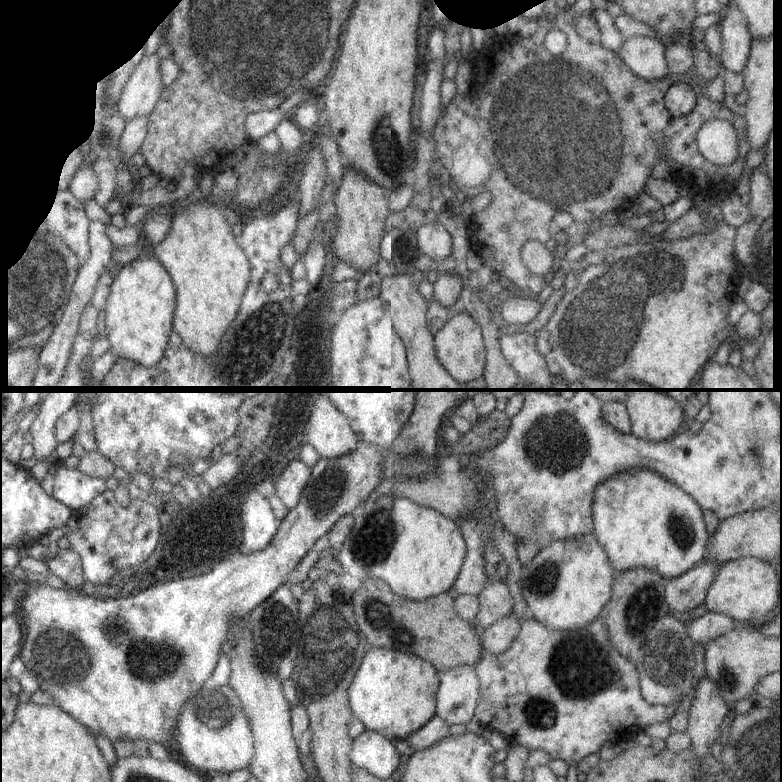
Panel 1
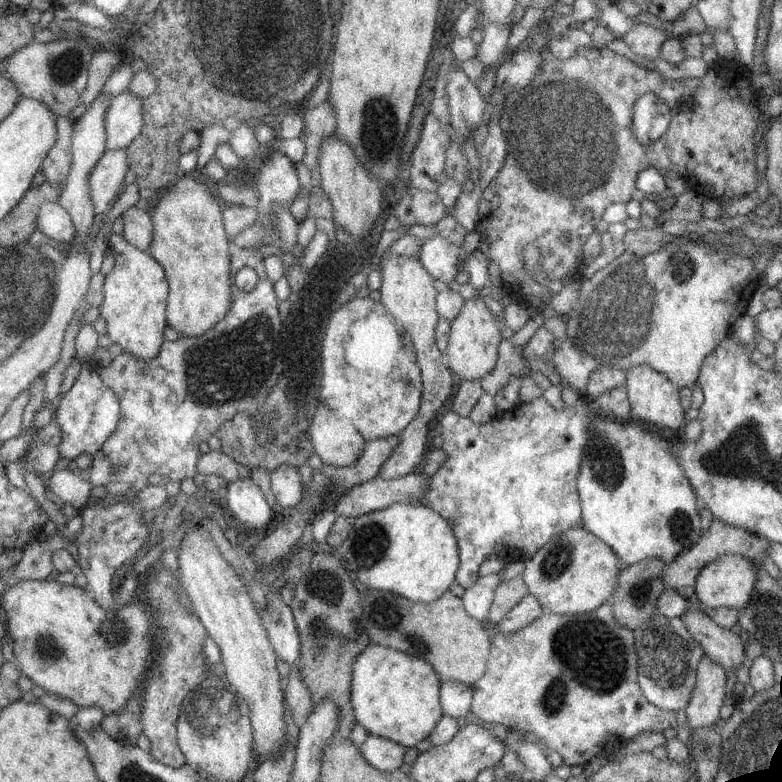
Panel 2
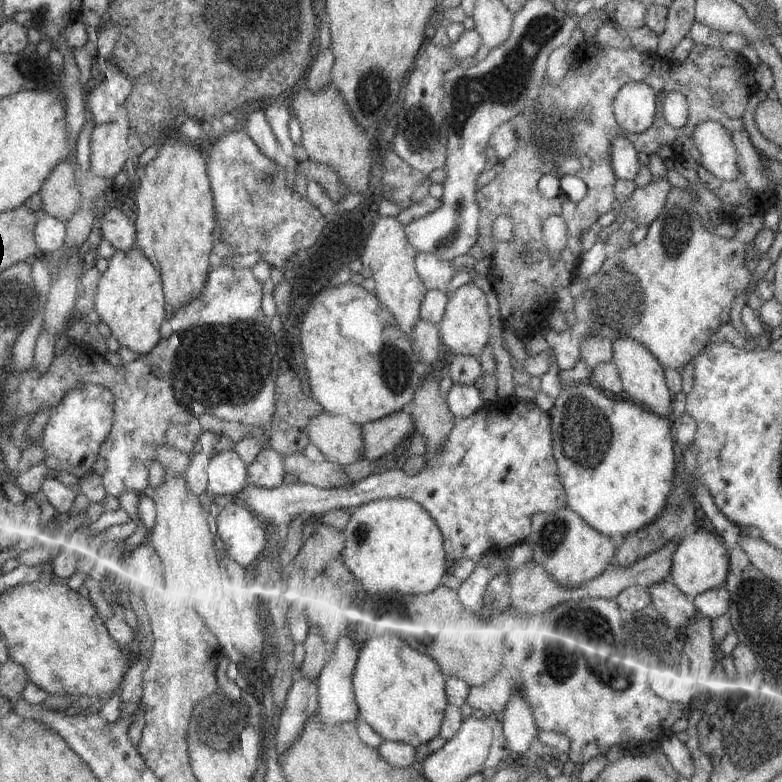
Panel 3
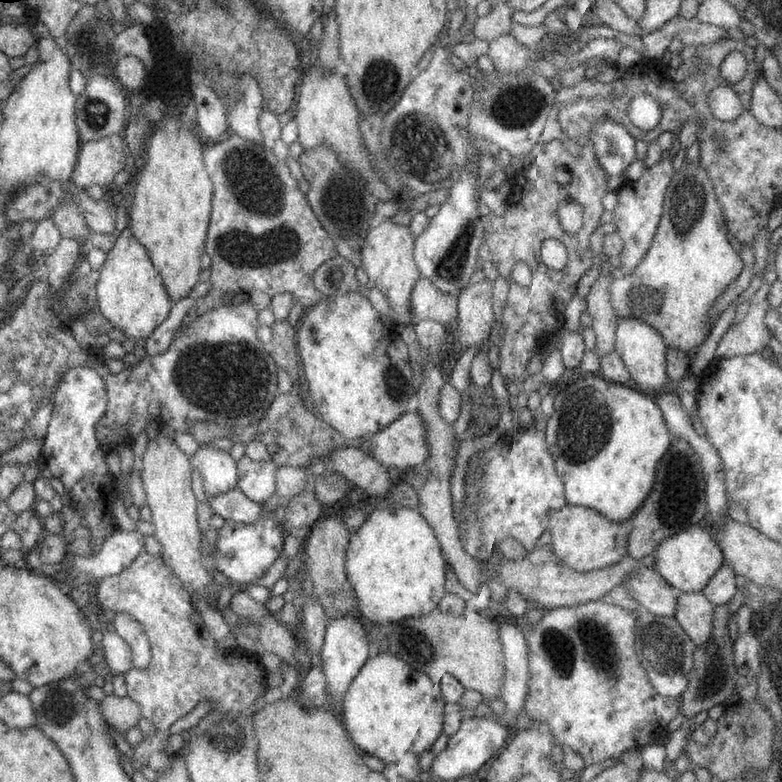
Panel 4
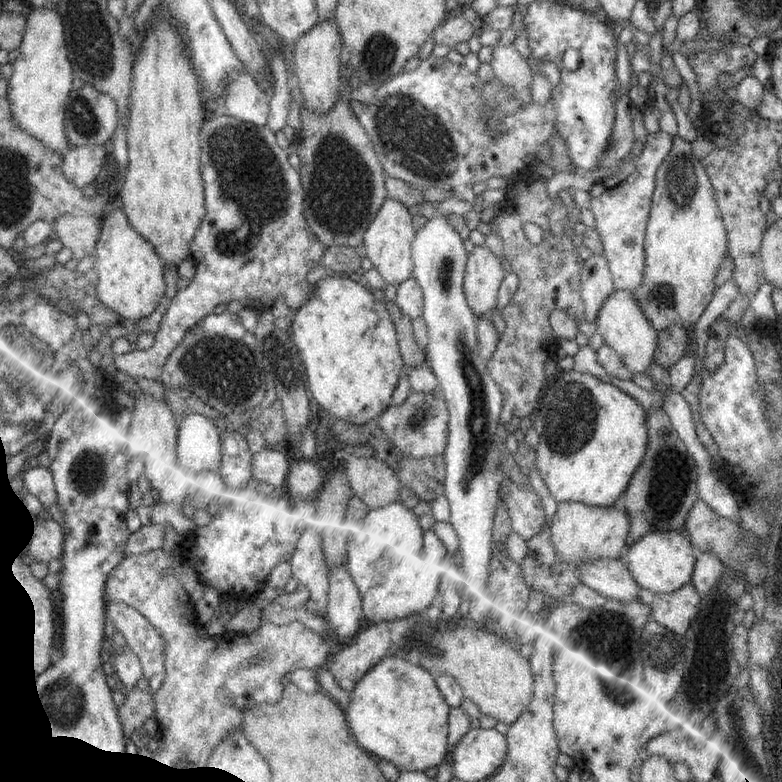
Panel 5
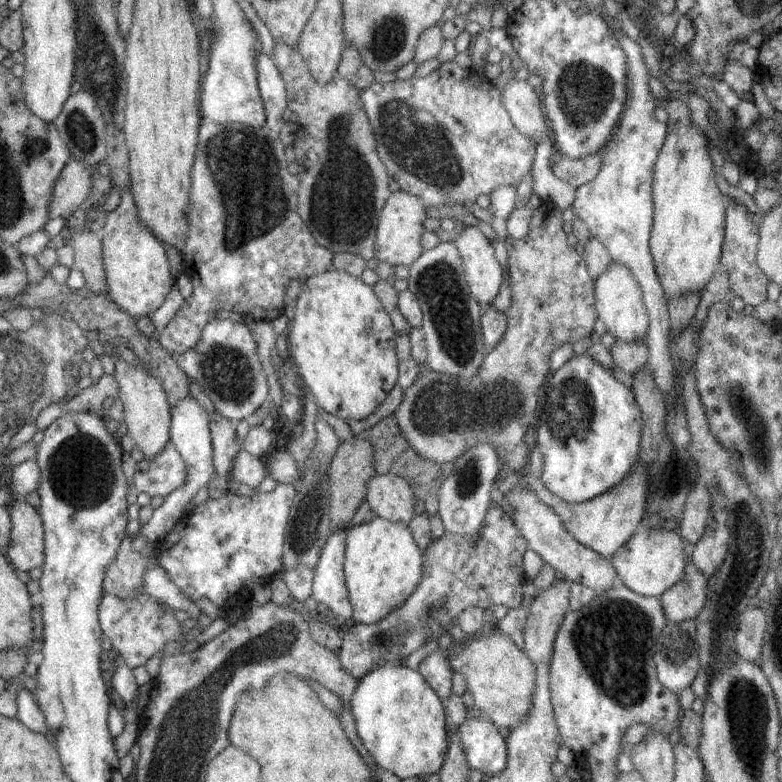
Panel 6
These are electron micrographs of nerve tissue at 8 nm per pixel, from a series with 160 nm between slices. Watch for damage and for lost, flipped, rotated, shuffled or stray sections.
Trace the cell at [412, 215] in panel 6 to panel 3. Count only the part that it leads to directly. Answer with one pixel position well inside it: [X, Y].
[392, 261]

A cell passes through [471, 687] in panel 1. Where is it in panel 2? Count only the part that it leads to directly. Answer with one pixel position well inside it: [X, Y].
[455, 698]

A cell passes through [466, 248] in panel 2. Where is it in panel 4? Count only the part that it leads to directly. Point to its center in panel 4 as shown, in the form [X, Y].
[424, 301]

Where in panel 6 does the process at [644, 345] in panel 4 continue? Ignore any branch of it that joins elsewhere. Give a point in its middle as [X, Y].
[619, 302]

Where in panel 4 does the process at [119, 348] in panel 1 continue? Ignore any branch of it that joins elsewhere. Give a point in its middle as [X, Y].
[130, 294]

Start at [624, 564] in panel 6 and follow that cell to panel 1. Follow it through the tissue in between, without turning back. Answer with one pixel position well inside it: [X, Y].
[746, 588]

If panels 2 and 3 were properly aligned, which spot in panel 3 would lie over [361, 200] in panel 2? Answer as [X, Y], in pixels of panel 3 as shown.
[354, 191]

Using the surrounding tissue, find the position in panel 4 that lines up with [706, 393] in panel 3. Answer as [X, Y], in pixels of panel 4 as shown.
[715, 395]

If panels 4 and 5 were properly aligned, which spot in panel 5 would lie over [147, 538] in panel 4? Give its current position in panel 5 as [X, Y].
[153, 533]

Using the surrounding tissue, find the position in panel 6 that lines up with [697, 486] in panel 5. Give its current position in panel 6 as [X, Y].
[701, 488]

